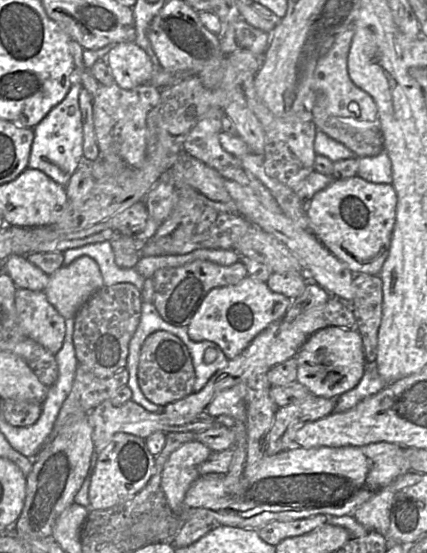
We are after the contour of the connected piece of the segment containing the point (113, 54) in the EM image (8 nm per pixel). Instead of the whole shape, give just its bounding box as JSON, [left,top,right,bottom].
[104,41,154,89]

